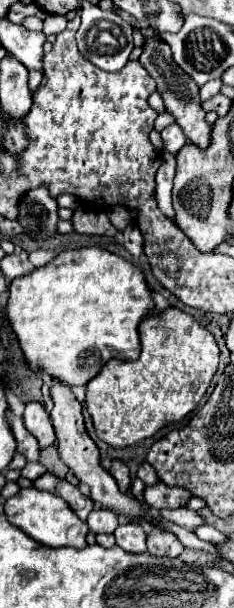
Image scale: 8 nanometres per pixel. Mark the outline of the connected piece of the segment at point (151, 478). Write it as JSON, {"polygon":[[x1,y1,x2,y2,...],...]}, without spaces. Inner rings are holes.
{"polygon":[[146,461,140,465,140,469,138,469,136,475,144,481,144,485,152,485,152,483,158,483,158,481,160,481,160,477,158,477,156,471,152,469,152,465,146,463]]}

